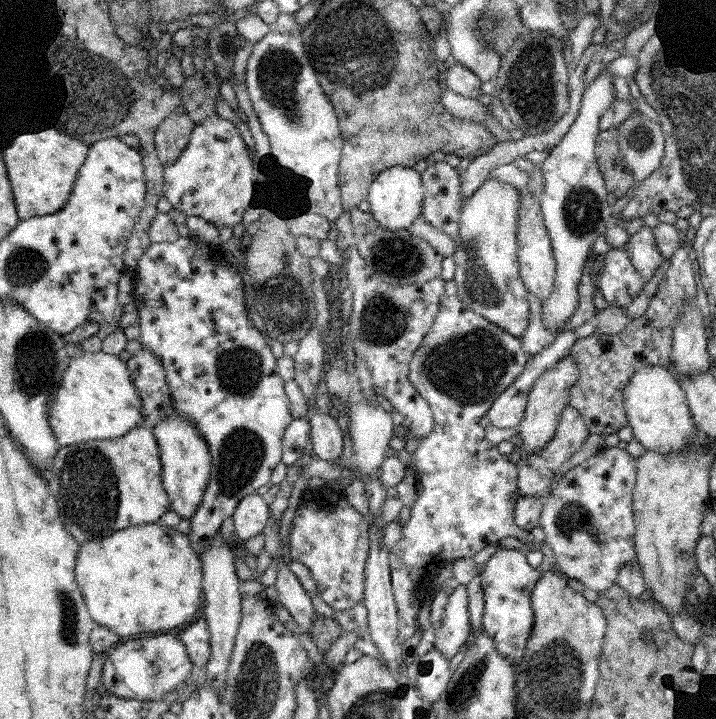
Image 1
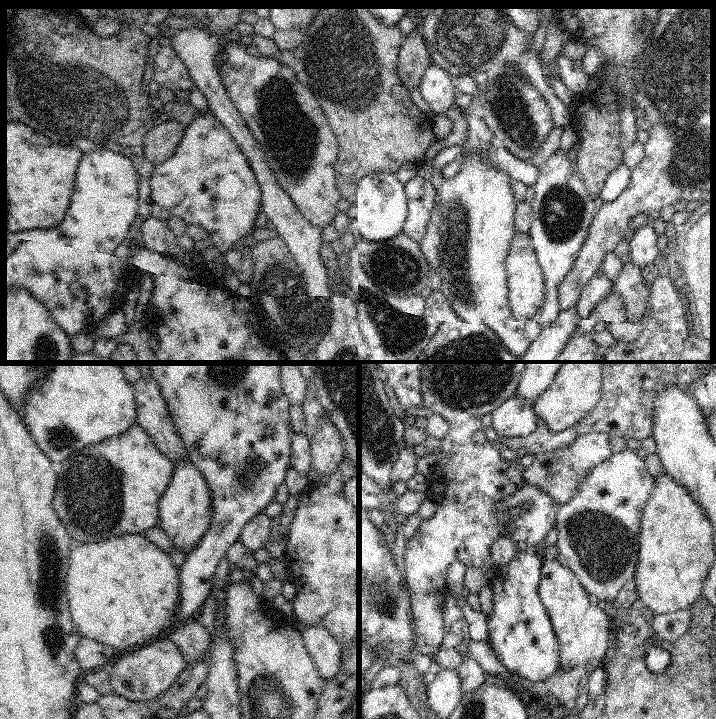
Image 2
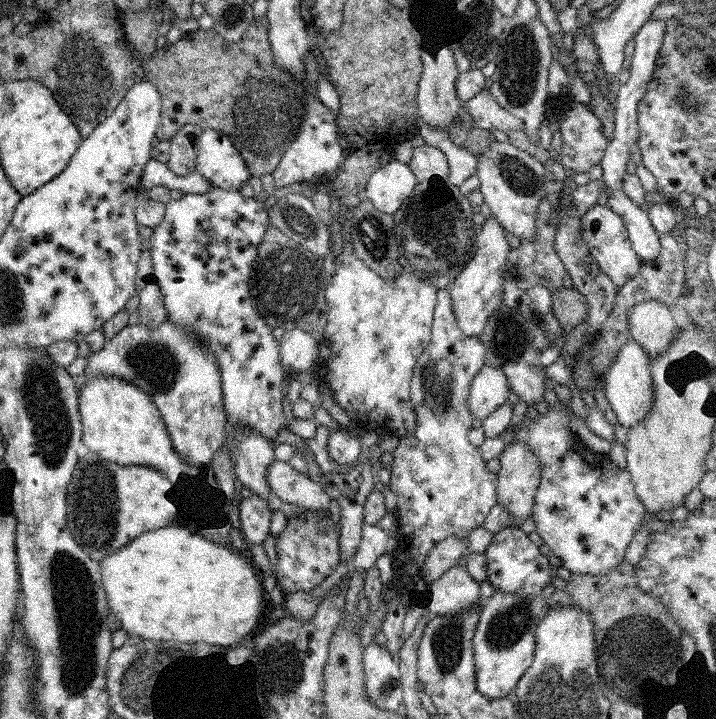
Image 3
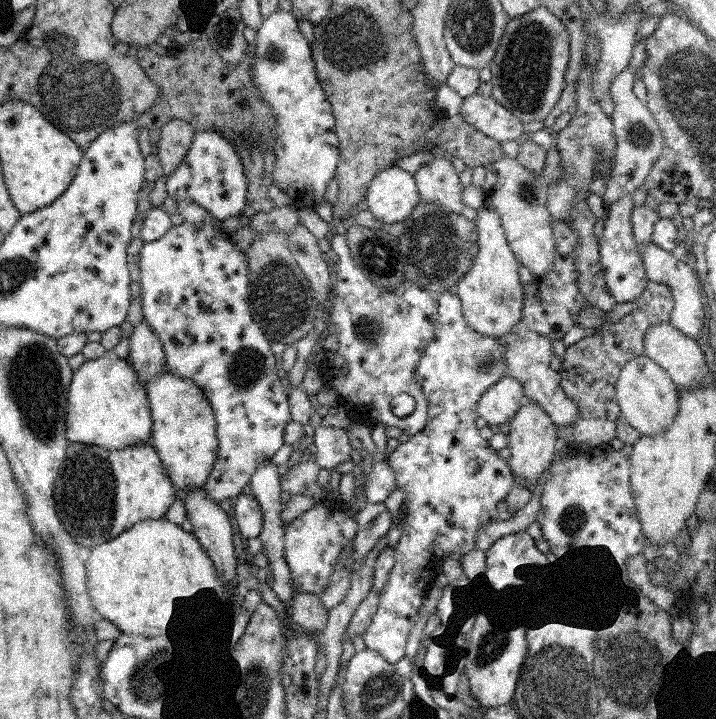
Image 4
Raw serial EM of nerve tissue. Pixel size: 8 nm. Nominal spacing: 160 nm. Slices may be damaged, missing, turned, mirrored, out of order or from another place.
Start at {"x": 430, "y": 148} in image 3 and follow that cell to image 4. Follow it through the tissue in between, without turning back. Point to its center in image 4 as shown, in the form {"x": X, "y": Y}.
{"x": 439, "y": 183}

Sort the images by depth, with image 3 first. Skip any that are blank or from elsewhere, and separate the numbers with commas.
3, 4, 1, 2

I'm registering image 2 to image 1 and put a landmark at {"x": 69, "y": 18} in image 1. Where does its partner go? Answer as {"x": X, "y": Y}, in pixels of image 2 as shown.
{"x": 57, "y": 27}

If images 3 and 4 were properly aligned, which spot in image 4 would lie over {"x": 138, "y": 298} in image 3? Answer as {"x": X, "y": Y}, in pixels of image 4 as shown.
{"x": 137, "y": 306}

